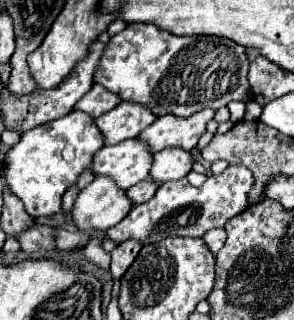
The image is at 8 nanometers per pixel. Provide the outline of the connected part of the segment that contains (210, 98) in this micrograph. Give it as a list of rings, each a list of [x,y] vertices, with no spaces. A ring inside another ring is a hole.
[[[131,23],[125,31],[113,35],[105,45],[99,59],[99,67],[93,73],[93,81],[103,85],[107,91],[117,93],[121,101],[145,105],[153,115],[177,115],[189,117],[205,107],[219,109],[231,101],[249,101],[249,59],[245,47],[217,39],[217,37],[177,37],[169,31],[159,29],[153,23]]]

